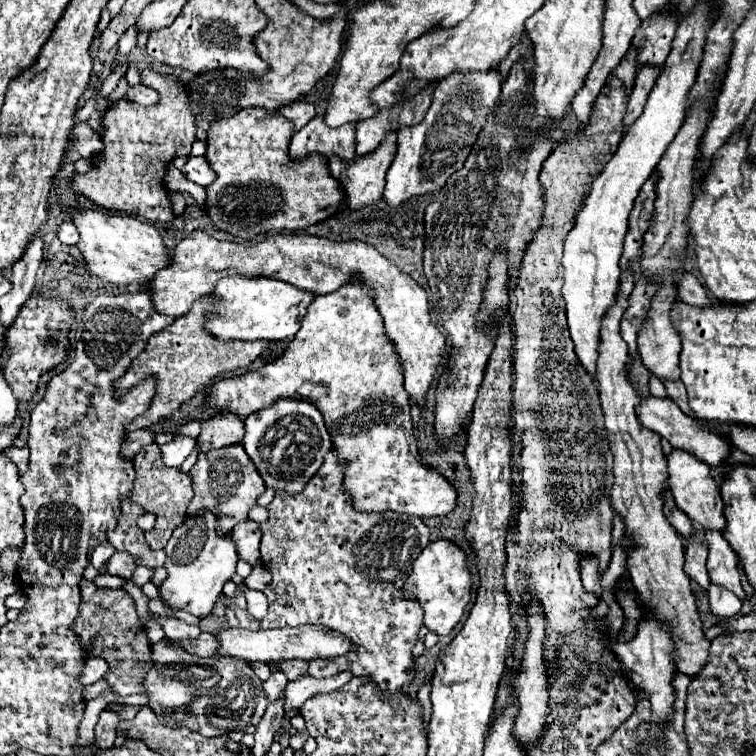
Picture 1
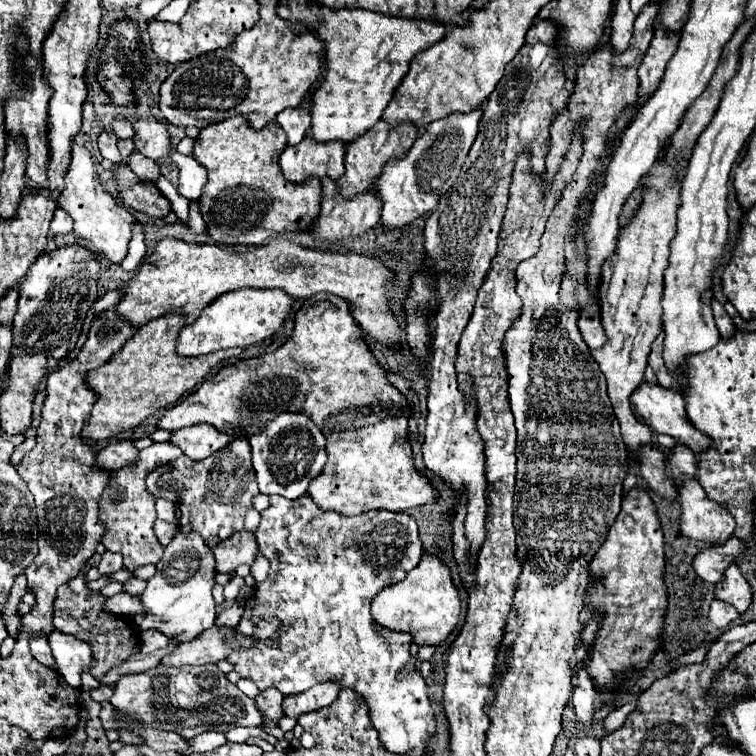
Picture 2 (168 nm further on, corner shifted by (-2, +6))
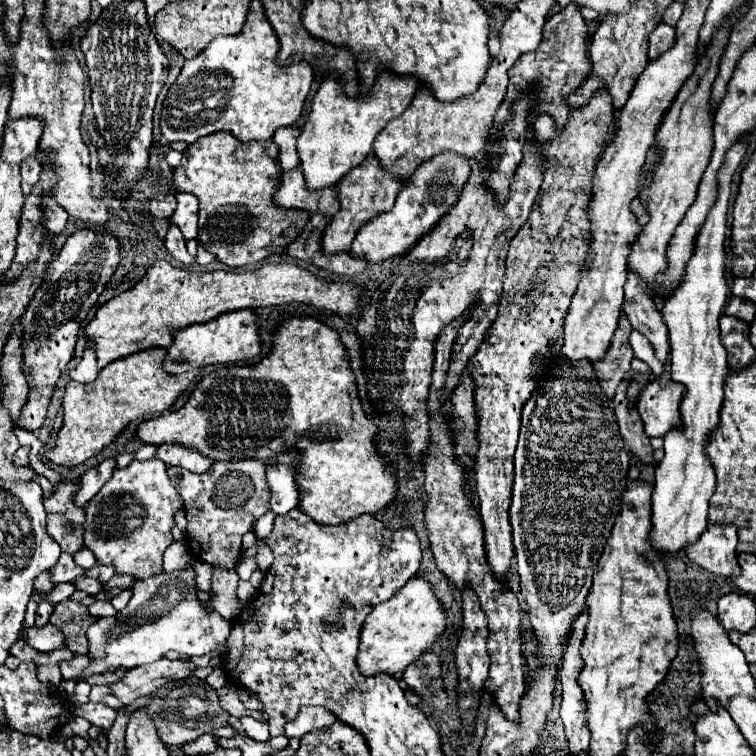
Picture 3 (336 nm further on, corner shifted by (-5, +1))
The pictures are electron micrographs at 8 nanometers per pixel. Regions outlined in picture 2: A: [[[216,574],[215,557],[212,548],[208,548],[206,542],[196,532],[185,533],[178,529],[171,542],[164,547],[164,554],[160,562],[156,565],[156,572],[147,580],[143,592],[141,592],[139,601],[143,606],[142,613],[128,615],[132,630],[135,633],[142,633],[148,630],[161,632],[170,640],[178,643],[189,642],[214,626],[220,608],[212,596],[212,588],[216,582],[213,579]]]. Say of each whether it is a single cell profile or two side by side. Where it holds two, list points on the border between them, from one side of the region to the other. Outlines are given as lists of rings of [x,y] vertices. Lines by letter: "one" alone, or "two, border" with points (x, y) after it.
A: one

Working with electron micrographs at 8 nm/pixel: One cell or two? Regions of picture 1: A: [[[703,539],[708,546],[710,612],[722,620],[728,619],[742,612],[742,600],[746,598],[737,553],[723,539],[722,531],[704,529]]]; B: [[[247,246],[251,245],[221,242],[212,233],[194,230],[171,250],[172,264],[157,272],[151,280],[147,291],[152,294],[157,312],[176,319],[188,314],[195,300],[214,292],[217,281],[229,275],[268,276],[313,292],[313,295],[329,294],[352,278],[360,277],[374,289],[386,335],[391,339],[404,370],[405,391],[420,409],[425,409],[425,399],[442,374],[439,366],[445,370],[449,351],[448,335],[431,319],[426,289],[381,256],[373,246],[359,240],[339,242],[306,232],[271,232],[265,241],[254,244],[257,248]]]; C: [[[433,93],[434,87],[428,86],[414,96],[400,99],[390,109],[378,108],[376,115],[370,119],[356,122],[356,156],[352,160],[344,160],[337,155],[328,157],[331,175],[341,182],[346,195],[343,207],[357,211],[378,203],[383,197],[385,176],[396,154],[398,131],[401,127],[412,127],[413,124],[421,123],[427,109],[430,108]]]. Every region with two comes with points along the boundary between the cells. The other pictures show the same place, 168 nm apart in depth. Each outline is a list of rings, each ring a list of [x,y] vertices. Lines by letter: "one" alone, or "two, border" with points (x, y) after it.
A: two, border (710, 582), (712, 581), (726, 587), (741, 600)
B: one
C: two, border (397, 131), (391, 130), (374, 150), (366, 154), (356, 155)

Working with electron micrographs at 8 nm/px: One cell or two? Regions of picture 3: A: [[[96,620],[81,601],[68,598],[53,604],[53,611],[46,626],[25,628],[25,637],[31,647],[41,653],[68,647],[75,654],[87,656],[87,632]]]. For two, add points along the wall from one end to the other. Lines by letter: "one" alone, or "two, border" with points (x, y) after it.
A: two, border (49, 623), (53, 624), (61, 632), (66, 646)

